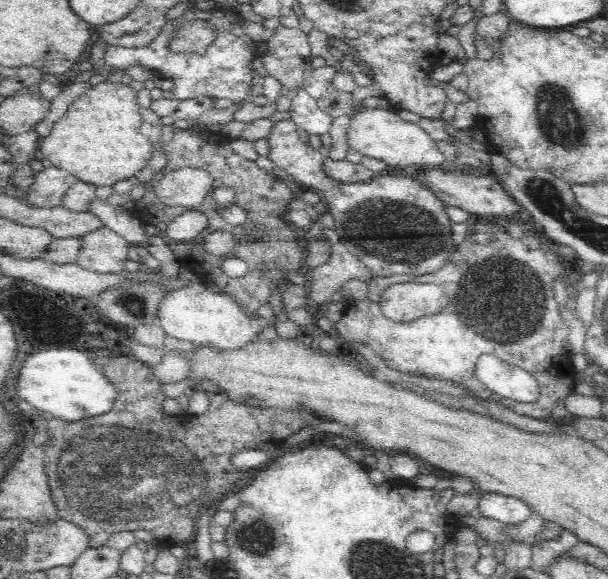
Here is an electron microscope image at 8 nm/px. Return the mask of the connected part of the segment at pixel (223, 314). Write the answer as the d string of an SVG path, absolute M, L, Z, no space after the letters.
M205 281L167 291L157 305L157 318L166 334L175 339L191 342L194 346L215 346L223 350L244 347L271 325L270 319L245 316L241 307L229 294L206 289Z

